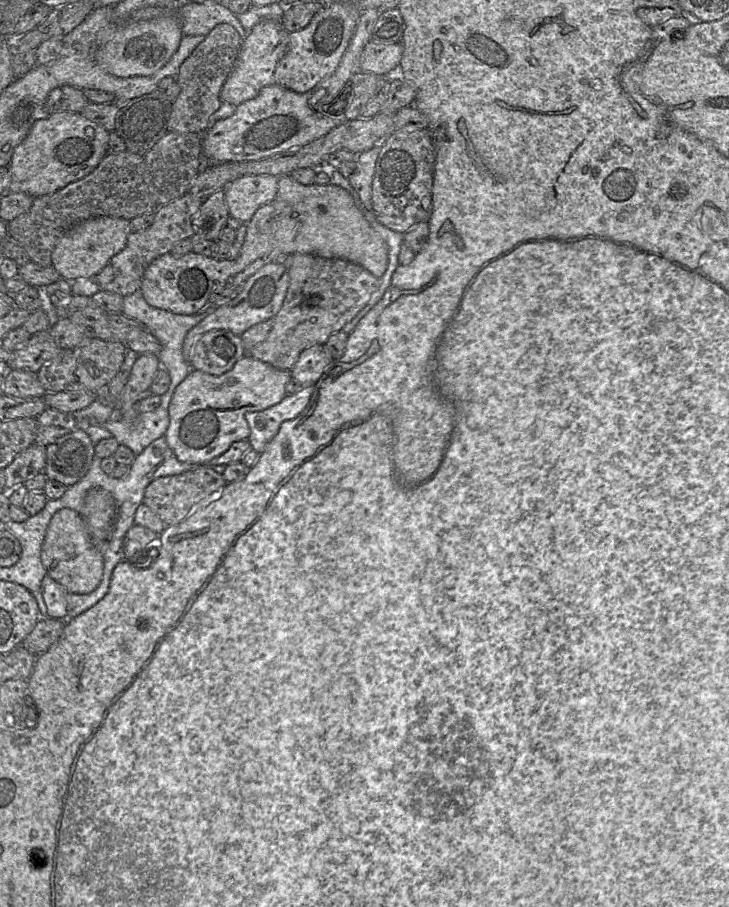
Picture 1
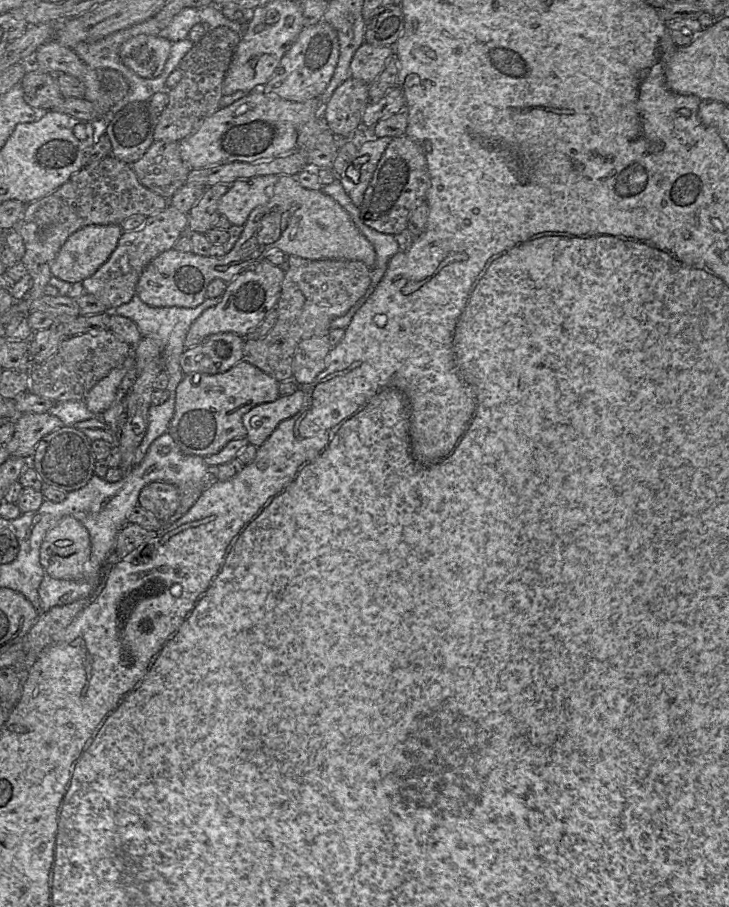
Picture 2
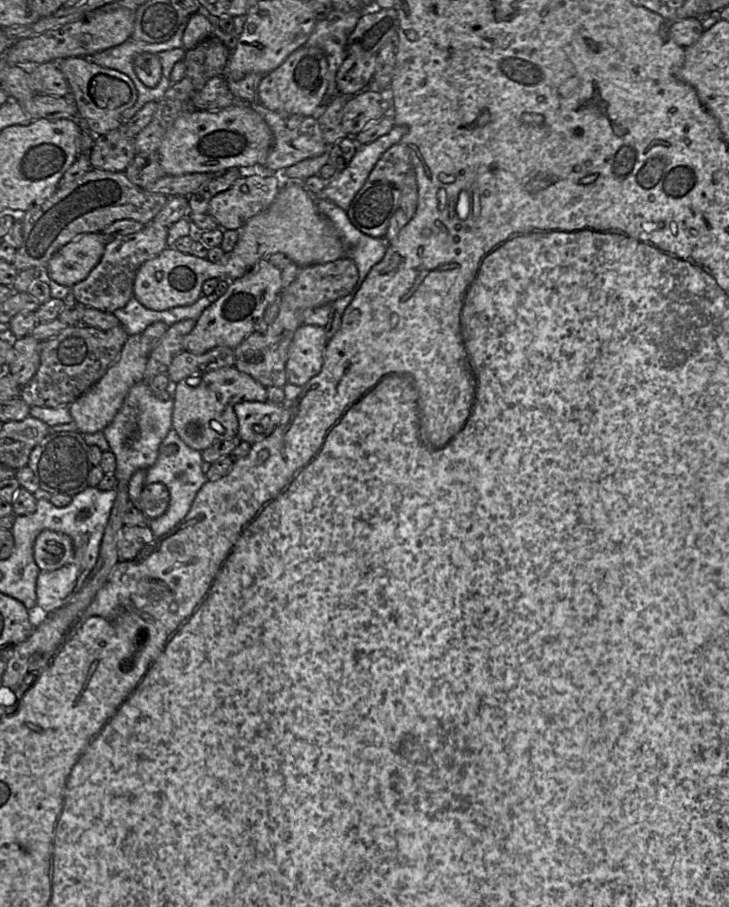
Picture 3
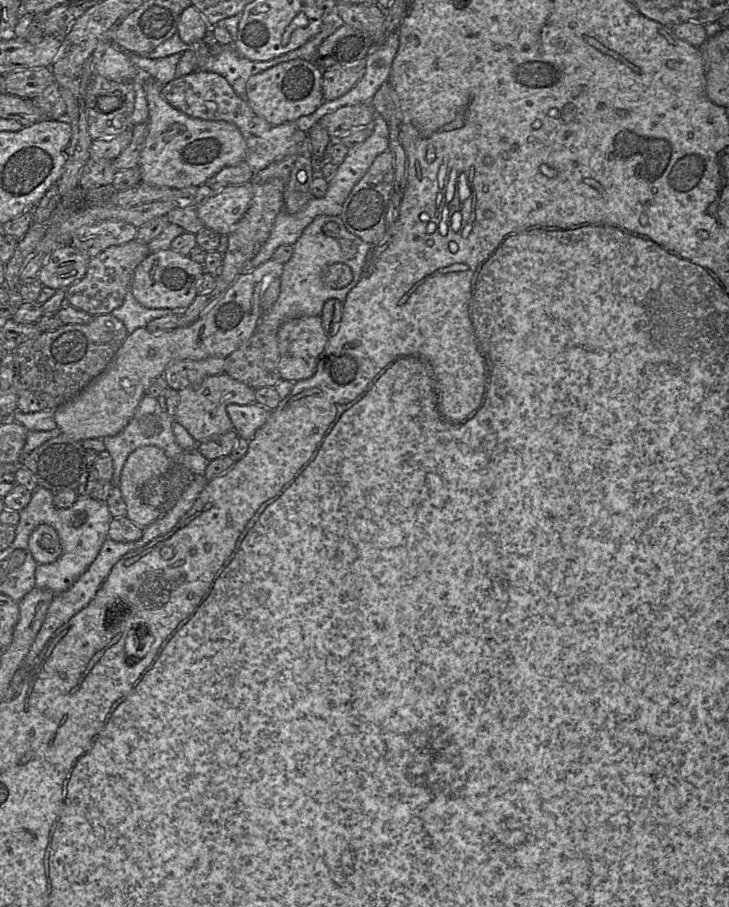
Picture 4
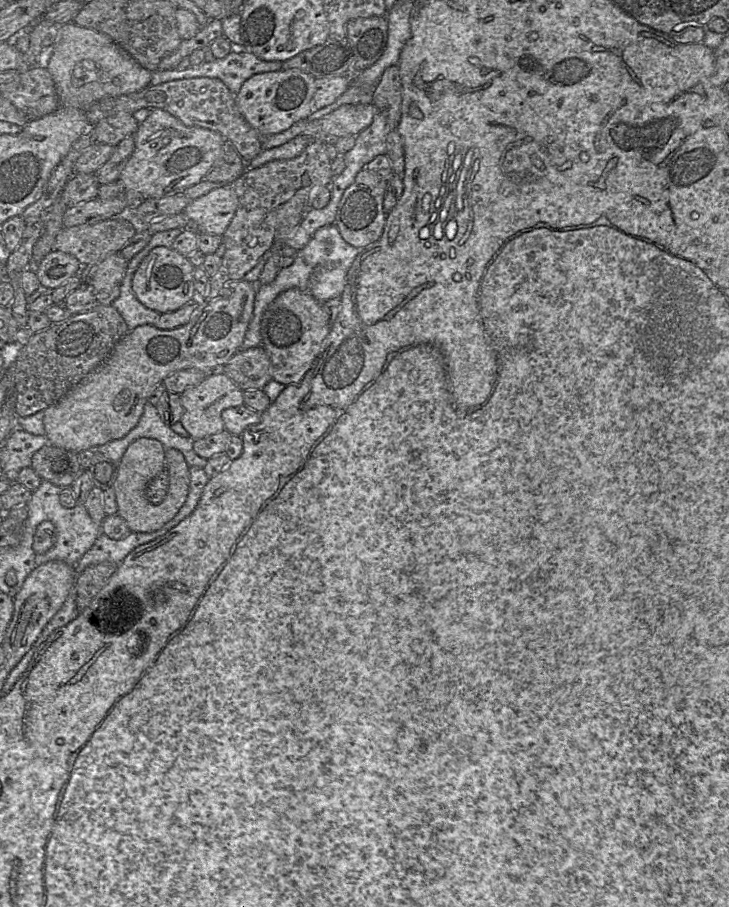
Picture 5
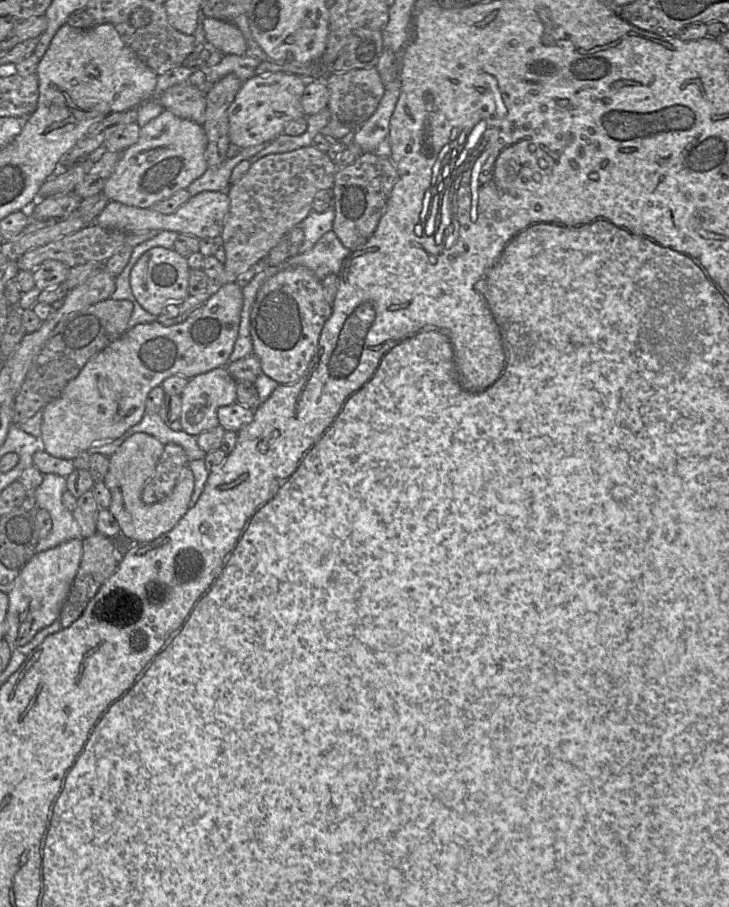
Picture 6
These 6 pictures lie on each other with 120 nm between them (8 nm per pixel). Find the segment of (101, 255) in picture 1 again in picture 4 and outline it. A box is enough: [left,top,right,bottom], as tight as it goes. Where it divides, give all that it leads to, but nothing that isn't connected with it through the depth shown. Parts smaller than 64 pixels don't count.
[38,245,90,289]

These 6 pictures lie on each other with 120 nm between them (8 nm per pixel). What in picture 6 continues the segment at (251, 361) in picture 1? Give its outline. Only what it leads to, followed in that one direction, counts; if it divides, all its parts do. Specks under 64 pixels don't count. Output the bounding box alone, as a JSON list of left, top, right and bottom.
[179,367,237,436]

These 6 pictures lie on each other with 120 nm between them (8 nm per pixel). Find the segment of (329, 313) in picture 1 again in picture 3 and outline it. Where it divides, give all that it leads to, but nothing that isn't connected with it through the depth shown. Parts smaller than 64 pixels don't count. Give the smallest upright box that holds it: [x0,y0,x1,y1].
[234,257,358,387]

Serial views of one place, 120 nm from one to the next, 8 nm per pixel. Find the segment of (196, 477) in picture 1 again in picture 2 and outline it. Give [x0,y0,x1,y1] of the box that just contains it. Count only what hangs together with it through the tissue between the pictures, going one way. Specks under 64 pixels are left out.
[138,481,180,522]

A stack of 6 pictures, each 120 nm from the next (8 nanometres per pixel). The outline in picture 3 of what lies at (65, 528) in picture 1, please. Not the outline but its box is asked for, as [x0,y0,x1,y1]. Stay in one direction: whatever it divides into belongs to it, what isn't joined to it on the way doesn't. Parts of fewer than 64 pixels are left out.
[34,529,73,571]

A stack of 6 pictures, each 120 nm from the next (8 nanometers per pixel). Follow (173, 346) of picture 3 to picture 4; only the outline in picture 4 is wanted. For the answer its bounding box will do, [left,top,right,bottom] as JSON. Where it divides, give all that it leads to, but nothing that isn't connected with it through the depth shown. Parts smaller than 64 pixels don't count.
[179,179,286,326]

